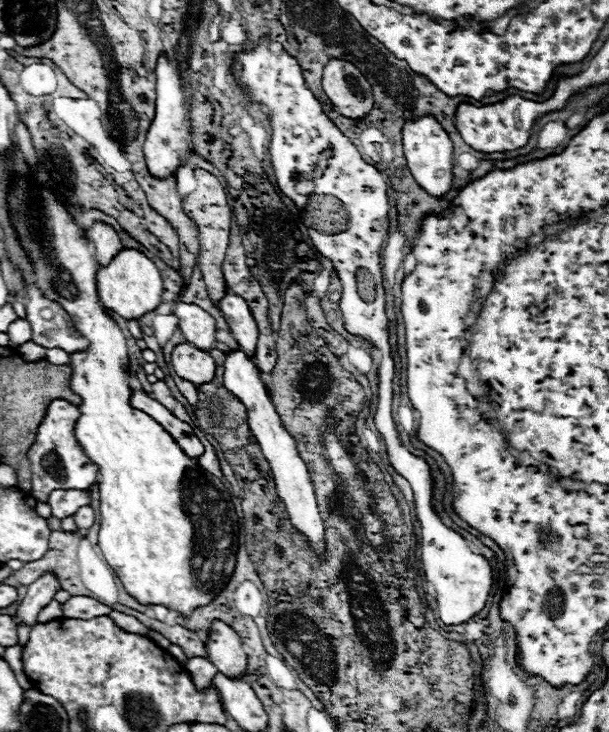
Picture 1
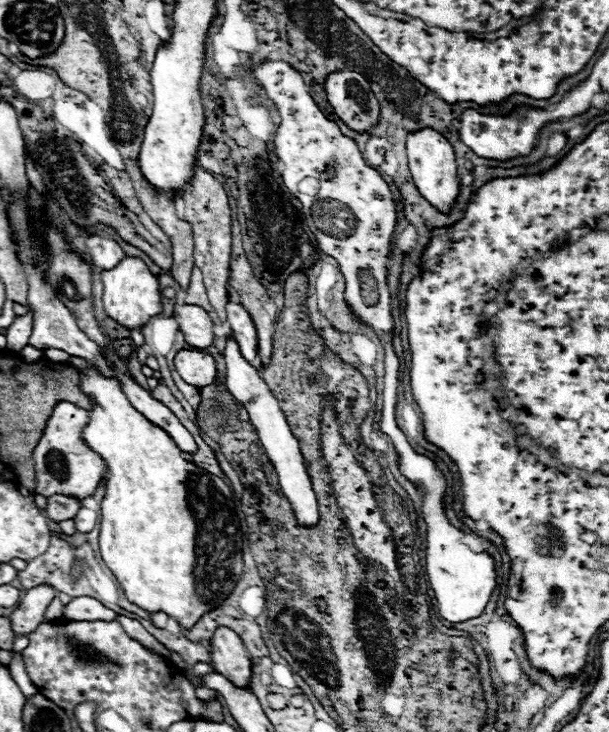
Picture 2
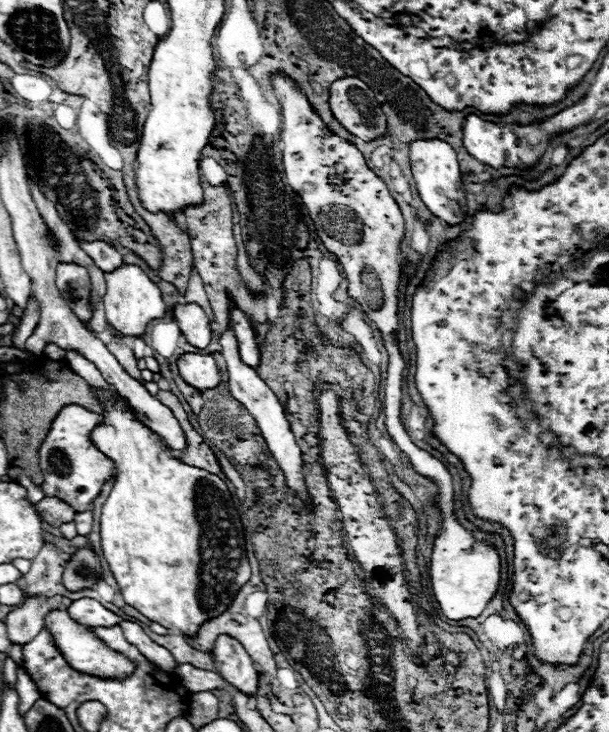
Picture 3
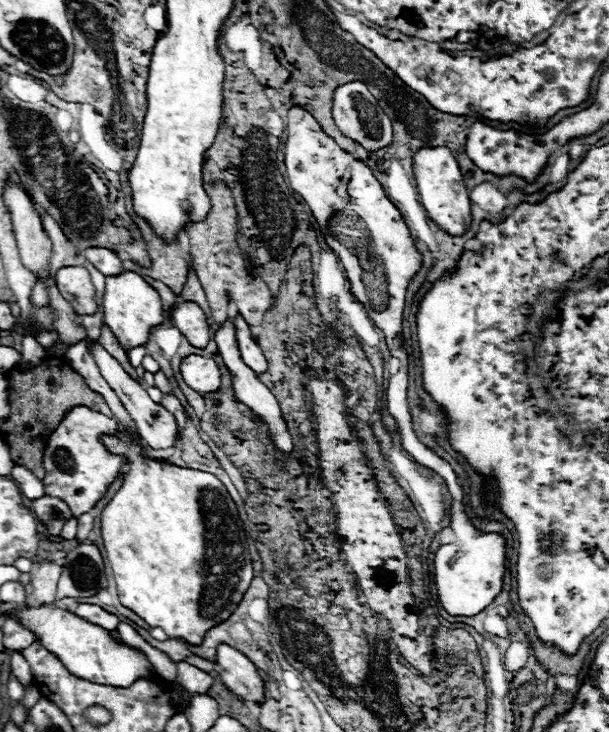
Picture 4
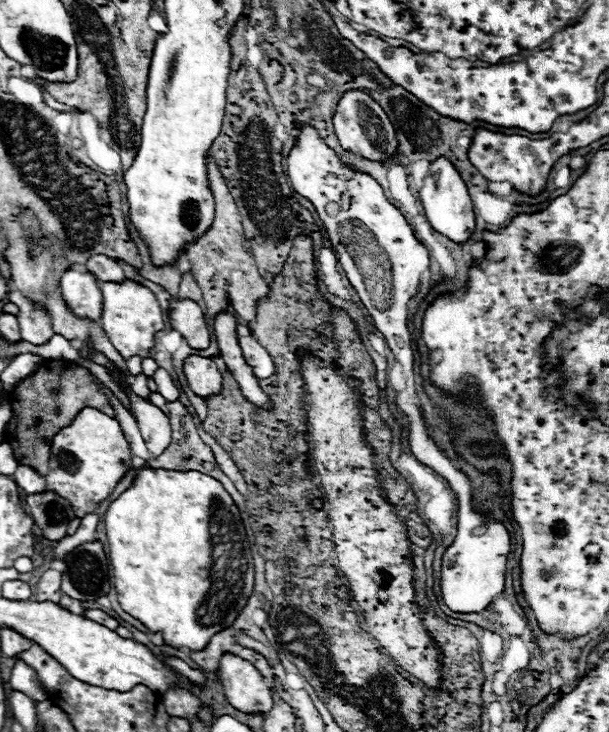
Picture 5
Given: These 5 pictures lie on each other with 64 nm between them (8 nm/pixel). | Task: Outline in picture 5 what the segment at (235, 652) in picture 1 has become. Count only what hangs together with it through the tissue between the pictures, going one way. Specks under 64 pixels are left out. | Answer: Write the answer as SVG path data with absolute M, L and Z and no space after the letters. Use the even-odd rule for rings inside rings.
M224 654L220 660L222 690L226 700L244 714L268 714L272 710L272 694L260 672L246 660Z

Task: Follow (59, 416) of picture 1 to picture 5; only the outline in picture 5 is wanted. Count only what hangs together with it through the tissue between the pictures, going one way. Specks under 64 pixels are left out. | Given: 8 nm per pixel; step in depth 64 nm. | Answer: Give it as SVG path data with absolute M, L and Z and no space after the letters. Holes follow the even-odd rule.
M84 408L74 418L74 424L62 428L62 432L54 436L50 450L50 472L46 474L46 490L58 492L70 500L76 516L82 518L88 512L94 512L98 502L102 502L132 468L130 458L132 454L120 422L96 408Z

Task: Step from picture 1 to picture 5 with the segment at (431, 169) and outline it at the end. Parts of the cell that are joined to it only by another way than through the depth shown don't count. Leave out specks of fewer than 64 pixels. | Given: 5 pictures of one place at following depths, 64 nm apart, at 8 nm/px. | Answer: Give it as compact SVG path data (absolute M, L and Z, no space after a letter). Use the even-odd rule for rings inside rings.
M446 158L434 160L430 168L432 168L432 174L426 178L424 188L420 190L420 202L422 202L424 214L436 232L440 232L442 236L446 236L456 244L464 244L466 240L472 238L472 232L476 228L476 218L474 218L474 208L472 208L468 188Z

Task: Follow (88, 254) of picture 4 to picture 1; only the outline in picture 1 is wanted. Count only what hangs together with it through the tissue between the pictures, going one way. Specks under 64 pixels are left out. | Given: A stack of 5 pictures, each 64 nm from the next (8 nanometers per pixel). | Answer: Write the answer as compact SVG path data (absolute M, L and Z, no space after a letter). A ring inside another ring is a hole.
M94 224L88 230L88 240L94 244L94 256L100 266L110 264L114 256L118 256L118 252L122 250L118 234L106 224Z

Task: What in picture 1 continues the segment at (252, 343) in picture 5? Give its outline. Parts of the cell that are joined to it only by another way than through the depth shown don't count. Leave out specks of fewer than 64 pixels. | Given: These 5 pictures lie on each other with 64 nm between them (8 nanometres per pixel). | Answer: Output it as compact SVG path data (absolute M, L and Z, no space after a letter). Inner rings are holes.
M226 294L224 300L220 302L220 312L228 322L230 332L234 334L240 350L252 358L256 352L256 342L258 342L258 328L252 318L252 312L248 304L236 296L236 294Z

